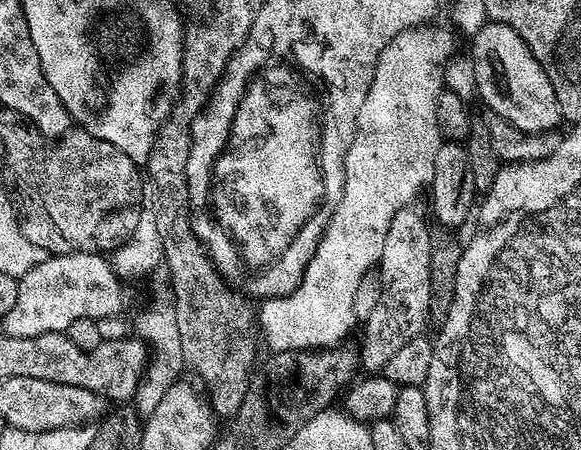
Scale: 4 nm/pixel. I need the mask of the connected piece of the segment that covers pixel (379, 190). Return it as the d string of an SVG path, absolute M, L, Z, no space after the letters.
M436 23L415 25L413 29L407 29L399 33L382 51L380 62L376 65L376 77L370 83L368 98L366 99L366 103L362 103L362 111L358 115L358 121L360 123L358 131L353 133L348 154L344 156L344 194L338 203L338 207L334 211L334 215L330 219L330 223L324 228L324 234L318 243L318 247L314 251L314 255L302 275L302 283L298 283L298 287L294 287L294 291L290 291L284 297L269 297L259 302L258 325L262 330L263 344L265 341L270 347L269 350L307 349L309 351L328 351L333 347L339 346L336 344L351 331L352 325L355 326L357 324L357 319L354 315L354 291L358 291L358 283L362 283L362 275L369 273L373 266L379 262L380 256L382 255L382 243L386 239L386 231L390 227L394 215L398 215L398 211L402 211L407 205L413 204L413 202L417 200L415 197L418 196L423 189L425 192L426 186L432 180L434 151L442 144L442 134L438 121L438 103L441 93L443 93L444 90L448 90L458 95L458 98L467 103L472 101L471 97L475 98L477 96L476 80L474 79L474 63L472 62L471 56L469 56L467 52L464 52L458 54L457 57L452 57L452 33L448 29L439 29L438 26L439 24Z

